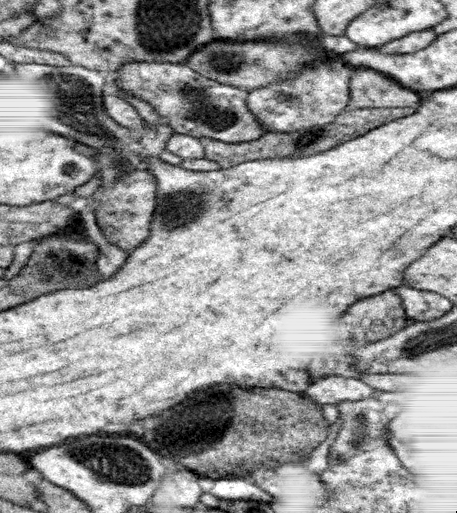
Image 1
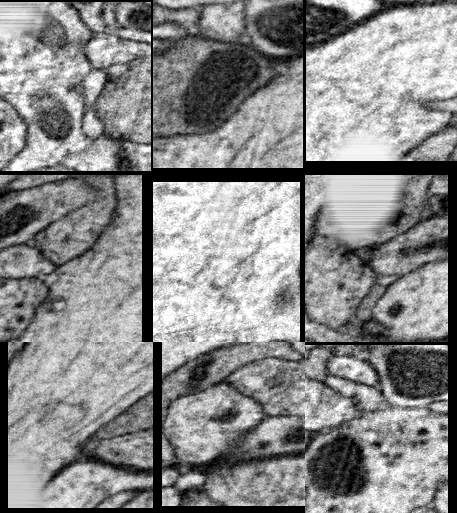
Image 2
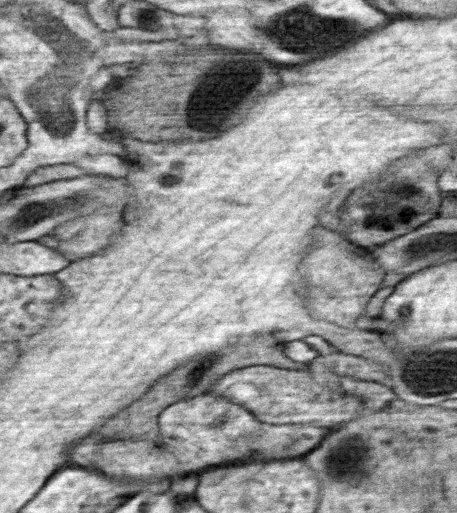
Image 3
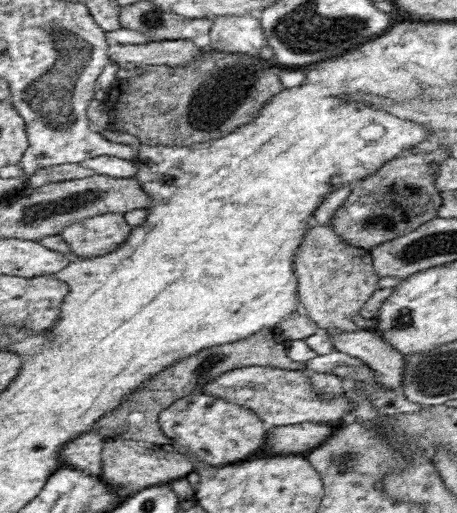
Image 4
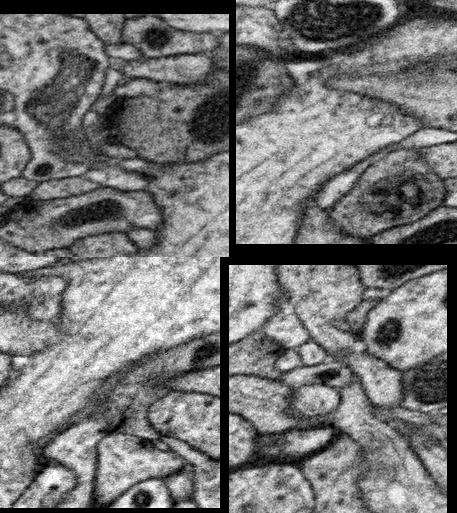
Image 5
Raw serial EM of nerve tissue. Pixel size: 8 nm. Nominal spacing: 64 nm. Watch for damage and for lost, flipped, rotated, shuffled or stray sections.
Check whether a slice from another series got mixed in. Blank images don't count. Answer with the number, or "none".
none

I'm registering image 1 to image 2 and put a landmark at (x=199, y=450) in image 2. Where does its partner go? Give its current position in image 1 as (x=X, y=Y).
(x=316, y=71)

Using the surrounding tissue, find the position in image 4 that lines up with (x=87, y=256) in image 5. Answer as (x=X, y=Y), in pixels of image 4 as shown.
(x=87, y=242)

